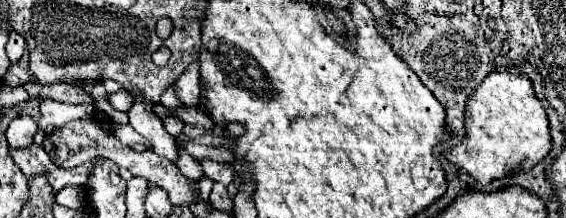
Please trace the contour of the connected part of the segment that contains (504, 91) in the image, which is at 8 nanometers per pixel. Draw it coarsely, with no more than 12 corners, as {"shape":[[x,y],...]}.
{"shape":[[495,70],[443,158],[487,184],[549,150],[531,80]]}

